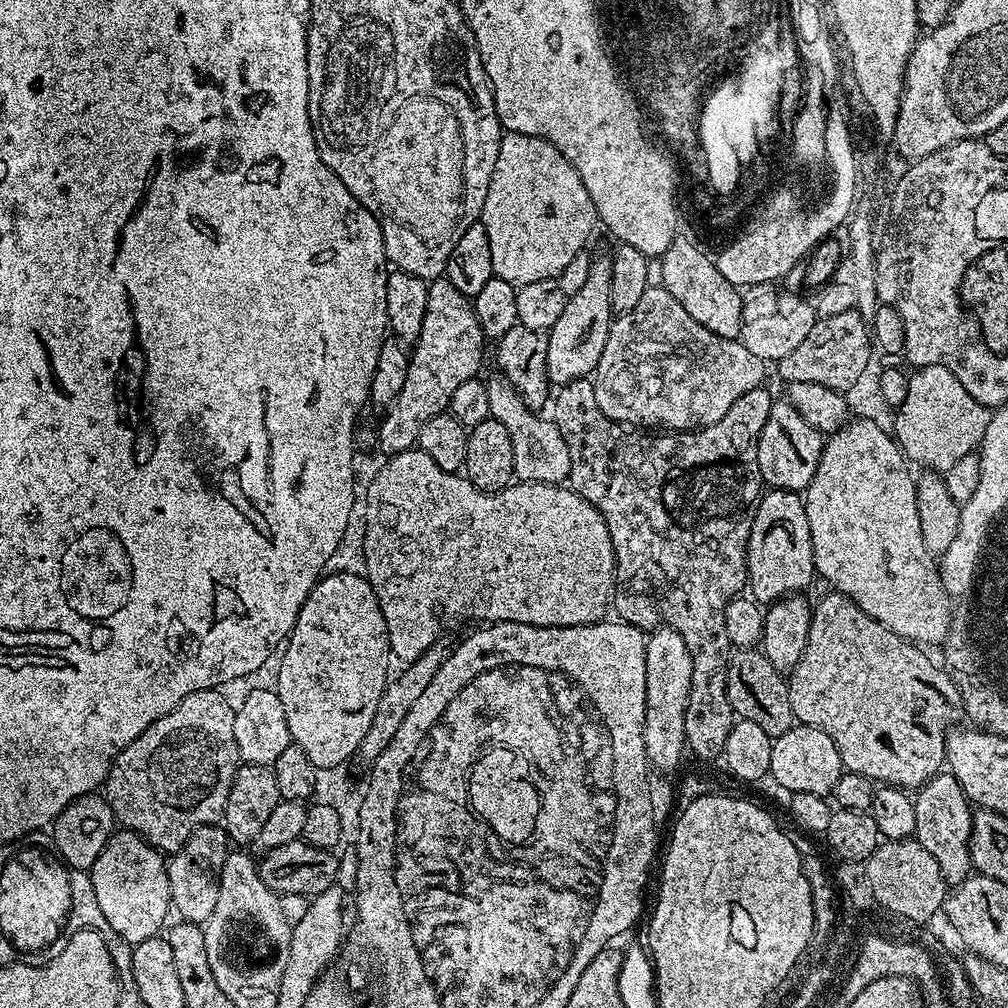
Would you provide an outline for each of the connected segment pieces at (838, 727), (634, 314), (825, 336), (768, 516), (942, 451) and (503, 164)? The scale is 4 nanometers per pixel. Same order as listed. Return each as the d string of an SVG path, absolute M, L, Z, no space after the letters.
M828 595L832 596L815 601L810 618L810 634L806 638L806 650L802 650L802 658L787 677L790 706L796 719L806 726L822 730L822 734L830 737L834 746L838 746L840 761L847 771L856 772L859 776L884 786L919 790L934 777L941 775L945 767L946 742L940 738L940 732L949 735L950 724L956 720L956 710L958 714L957 705L948 699L938 708L936 720L924 722L926 726L934 728L912 728L912 710L918 712L912 696L902 700L904 696L892 696L888 692L888 635L892 631L867 616L856 603L845 596Z
M649 286L629 312L619 313L613 319L591 381L594 398L598 398L598 410L602 410L606 418L640 430L691 432L718 422L742 394L750 394L750 390L761 387L765 383L764 369L766 364L750 354L739 339L710 334L706 326L698 326L698 322L686 314L682 302L678 302L674 294L662 286Z
M853 310L817 319L810 334L784 360L778 369L785 381L810 382L823 388L845 390L865 369L870 355L870 328L859 312Z
M774 488L761 495L748 539L748 584L757 601L771 602L799 593L814 580L810 524L806 522L804 497L800 492Z
M927 364L925 368L916 368L913 373L908 380L908 385L904 388L904 401L900 404L900 410L898 406L898 411L894 416L894 436L901 449L911 459L913 456L928 467L925 469L936 474L943 474L950 470L950 466L954 466L954 462L958 462L958 458L962 458L979 445L981 438L984 437L990 412L975 400L970 390L962 386L962 382L958 382L953 372L946 370L946 366Z
M517 132L500 137L498 162L494 162L494 174L490 178L490 190L486 190L480 220L486 226L486 238L490 238L492 275L517 286L556 280L574 256L585 251L584 243L591 238L592 227L598 224L594 202L571 162L549 140Z

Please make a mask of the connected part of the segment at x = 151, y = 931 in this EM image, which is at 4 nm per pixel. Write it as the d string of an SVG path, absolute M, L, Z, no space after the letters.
M117 831L106 842L102 854L98 854L90 875L94 898L98 898L102 914L106 914L106 922L114 926L114 930L127 944L135 946L138 942L146 942L146 938L161 935L168 912L170 916L172 895L168 865L157 848L147 844L134 832Z

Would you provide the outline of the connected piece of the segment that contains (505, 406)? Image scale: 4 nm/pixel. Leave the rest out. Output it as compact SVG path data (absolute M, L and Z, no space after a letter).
M499 374L493 376L493 380L487 381L491 419L502 422L512 439L515 479L530 484L563 485L570 477L570 450L566 446L566 438L562 438L555 422L548 418L543 420L540 414L529 408L508 380Z

